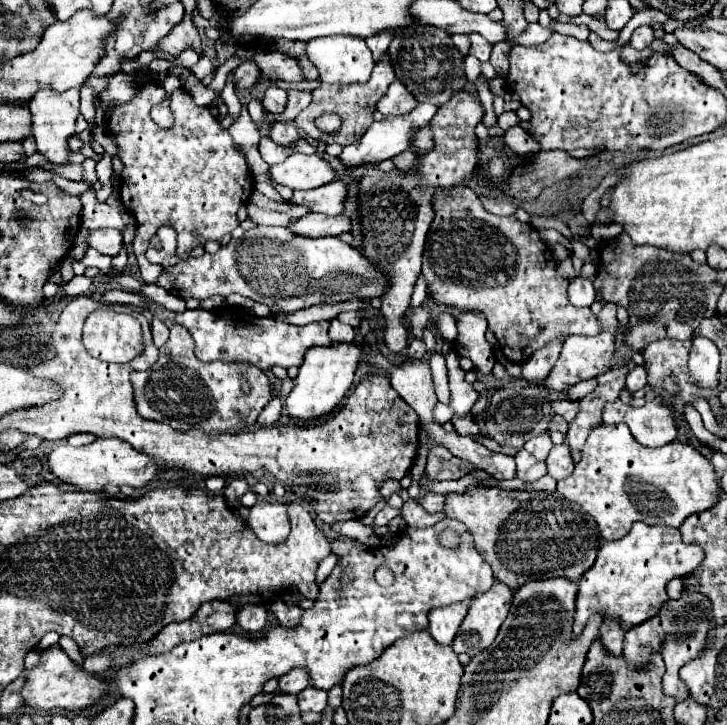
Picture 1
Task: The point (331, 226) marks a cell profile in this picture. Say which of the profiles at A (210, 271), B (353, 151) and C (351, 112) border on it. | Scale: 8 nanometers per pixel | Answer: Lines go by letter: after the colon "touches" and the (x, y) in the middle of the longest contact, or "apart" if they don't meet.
A: touches (309, 236)
B: apart
C: apart

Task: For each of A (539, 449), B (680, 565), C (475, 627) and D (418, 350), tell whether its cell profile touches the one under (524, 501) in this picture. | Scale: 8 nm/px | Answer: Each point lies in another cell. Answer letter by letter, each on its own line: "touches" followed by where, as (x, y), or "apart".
A: apart
B: touches (593, 562)
C: touches (504, 584)
D: apart

